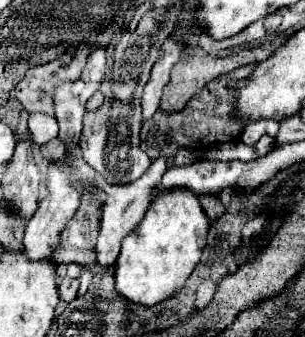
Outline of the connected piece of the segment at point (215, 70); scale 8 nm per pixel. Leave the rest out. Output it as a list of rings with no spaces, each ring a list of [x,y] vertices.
[[[277,37],[277,39],[273,39],[273,41],[267,43],[267,45],[253,47],[253,49],[243,49],[243,51],[239,51],[237,55],[223,57],[223,59],[211,57],[211,55],[203,53],[201,47],[185,47],[185,49],[183,49],[183,55],[181,55],[181,59],[179,59],[179,63],[177,63],[177,65],[173,67],[173,71],[171,71],[171,81],[169,81],[169,83],[165,85],[165,89],[163,89],[161,109],[167,111],[167,113],[181,111],[181,109],[189,103],[189,99],[191,99],[193,95],[197,95],[209,81],[213,81],[213,79],[219,77],[219,75],[231,73],[231,71],[237,69],[237,67],[249,65],[249,63],[261,63],[261,61],[265,61],[265,59],[267,59],[279,45],[283,45],[285,41],[287,41],[287,37]]]

